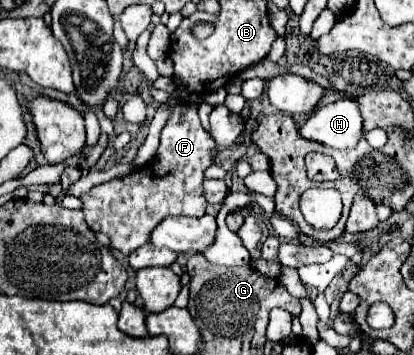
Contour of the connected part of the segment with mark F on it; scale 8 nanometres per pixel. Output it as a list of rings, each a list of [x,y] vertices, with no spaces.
[[[180,102],[172,106],[172,114],[160,132],[160,148],[152,164],[104,184],[94,186],[80,196],[86,224],[94,232],[104,232],[116,250],[130,254],[150,242],[150,232],[168,214],[204,216],[206,200],[202,194],[204,170],[216,156],[216,142],[202,128],[196,106]]]

